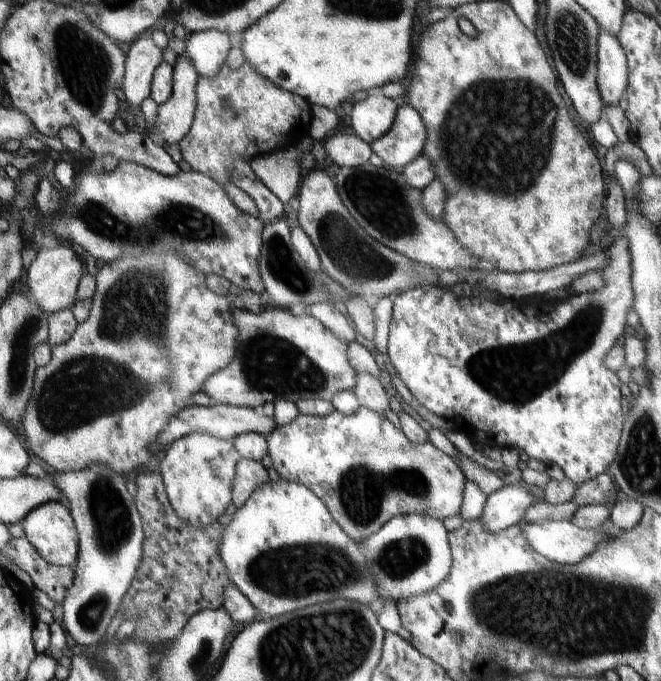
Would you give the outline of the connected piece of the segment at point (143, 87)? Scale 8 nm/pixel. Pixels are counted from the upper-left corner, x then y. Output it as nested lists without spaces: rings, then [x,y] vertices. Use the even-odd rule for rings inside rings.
[[[150,35],[139,37],[130,45],[130,50],[126,55],[126,62],[124,62],[124,81],[122,82],[122,89],[128,106],[140,108],[142,102],[151,94],[152,78],[156,68],[163,63],[163,50],[154,44]]]

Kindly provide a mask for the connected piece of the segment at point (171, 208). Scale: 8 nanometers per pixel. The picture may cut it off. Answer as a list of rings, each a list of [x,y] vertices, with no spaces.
[[[136,162],[119,163],[115,169],[113,168],[110,171],[106,167],[101,173],[92,171],[91,167],[87,169],[82,167],[82,175],[78,178],[81,181],[78,182],[77,188],[69,194],[66,204],[63,203],[60,212],[51,217],[52,223],[49,227],[49,234],[52,236],[51,243],[54,243],[54,238],[57,240],[57,237],[68,240],[69,244],[76,243],[86,250],[86,254],[91,255],[98,265],[114,262],[118,258],[138,258],[141,254],[180,254],[180,260],[184,260],[188,266],[200,270],[200,273],[204,275],[216,274],[222,276],[240,289],[249,289],[260,296],[265,296],[264,284],[258,270],[261,235],[265,224],[262,224],[258,218],[249,216],[246,212],[237,208],[234,202],[227,197],[222,185],[218,185],[212,178],[195,171],[180,171],[176,176],[162,175],[146,166],[142,166],[142,164],[136,164]]]

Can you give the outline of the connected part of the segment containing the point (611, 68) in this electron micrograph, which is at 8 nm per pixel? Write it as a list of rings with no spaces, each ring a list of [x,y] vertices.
[[[602,26],[598,30],[597,62],[596,83],[604,107],[617,106],[628,87],[626,52],[617,34]]]

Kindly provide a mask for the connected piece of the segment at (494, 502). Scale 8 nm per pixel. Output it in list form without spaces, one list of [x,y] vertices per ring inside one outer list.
[[[505,485],[497,492],[488,495],[484,504],[480,524],[488,532],[500,532],[506,528],[521,524],[522,514],[538,503],[535,496],[526,487],[519,485]]]

